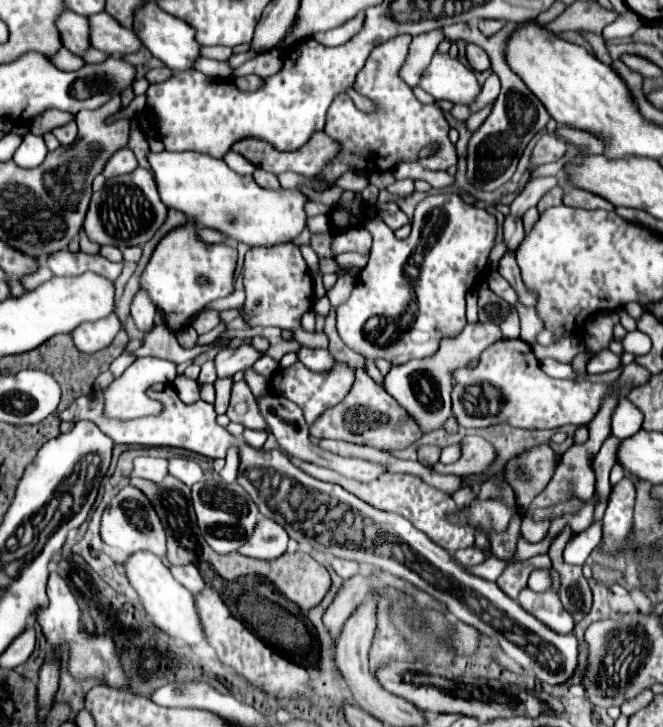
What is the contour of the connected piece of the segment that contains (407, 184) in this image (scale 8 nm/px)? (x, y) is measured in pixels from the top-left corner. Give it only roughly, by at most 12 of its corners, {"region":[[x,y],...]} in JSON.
{"region":[[398,180],[388,186],[388,192],[410,196],[414,192],[414,180]]}

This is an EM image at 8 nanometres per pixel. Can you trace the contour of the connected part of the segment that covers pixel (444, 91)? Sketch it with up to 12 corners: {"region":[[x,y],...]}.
{"region":[[436,52],[418,86],[436,100],[470,104],[480,92],[474,72]]}

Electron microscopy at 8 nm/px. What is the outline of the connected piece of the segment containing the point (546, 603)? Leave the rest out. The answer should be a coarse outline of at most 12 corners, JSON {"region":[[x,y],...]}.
{"region":[[524,588],[518,602],[554,632],[576,626],[554,592]]}

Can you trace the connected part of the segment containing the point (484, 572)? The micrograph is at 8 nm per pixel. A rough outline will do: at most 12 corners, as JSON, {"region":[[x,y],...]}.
{"region":[[496,556],[482,564],[468,568],[468,572],[484,578],[498,580],[508,566],[506,560]]}

